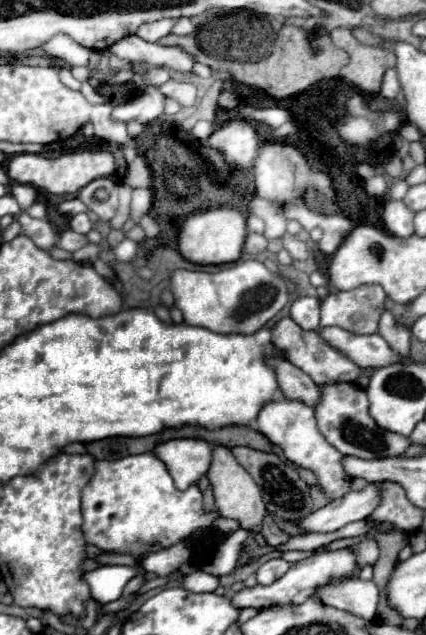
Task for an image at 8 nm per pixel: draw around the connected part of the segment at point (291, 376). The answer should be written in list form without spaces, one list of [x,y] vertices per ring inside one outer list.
[[[271,358],[269,366],[275,368],[277,372],[277,380],[281,386],[281,392],[285,398],[289,400],[301,400],[307,406],[315,408],[321,400],[321,388],[297,366],[293,366],[291,362],[283,360],[283,358]]]

